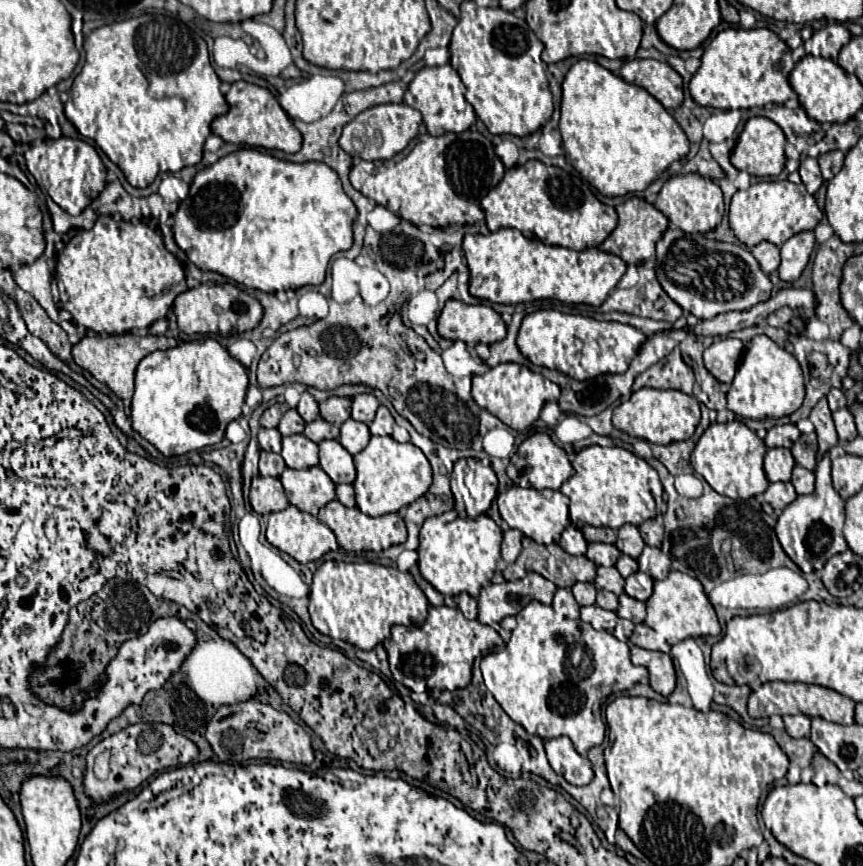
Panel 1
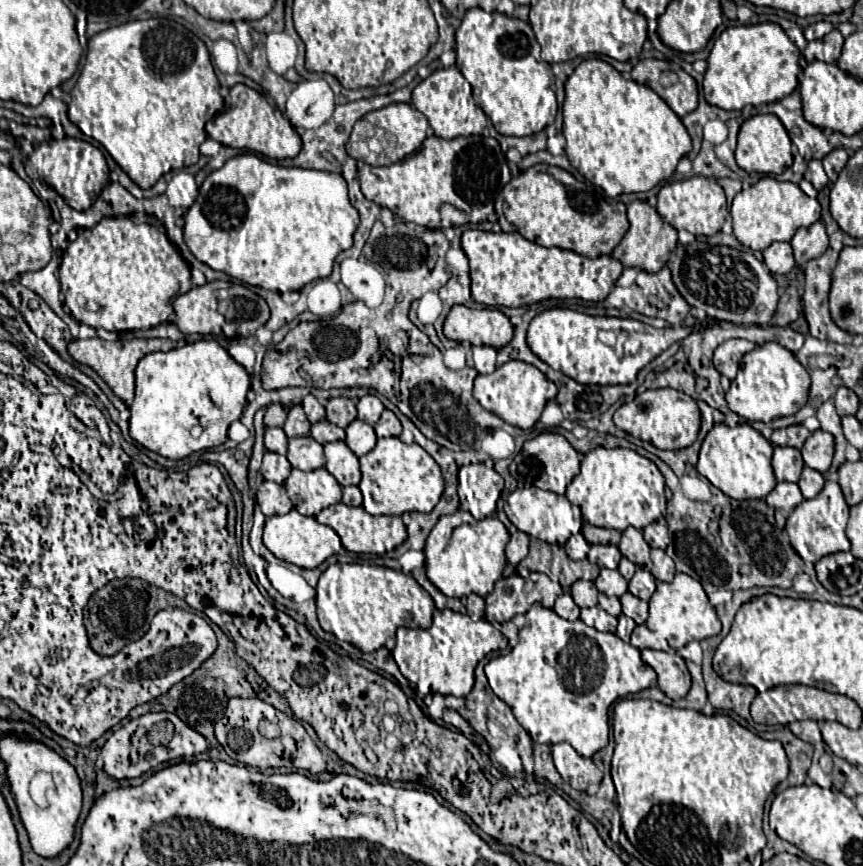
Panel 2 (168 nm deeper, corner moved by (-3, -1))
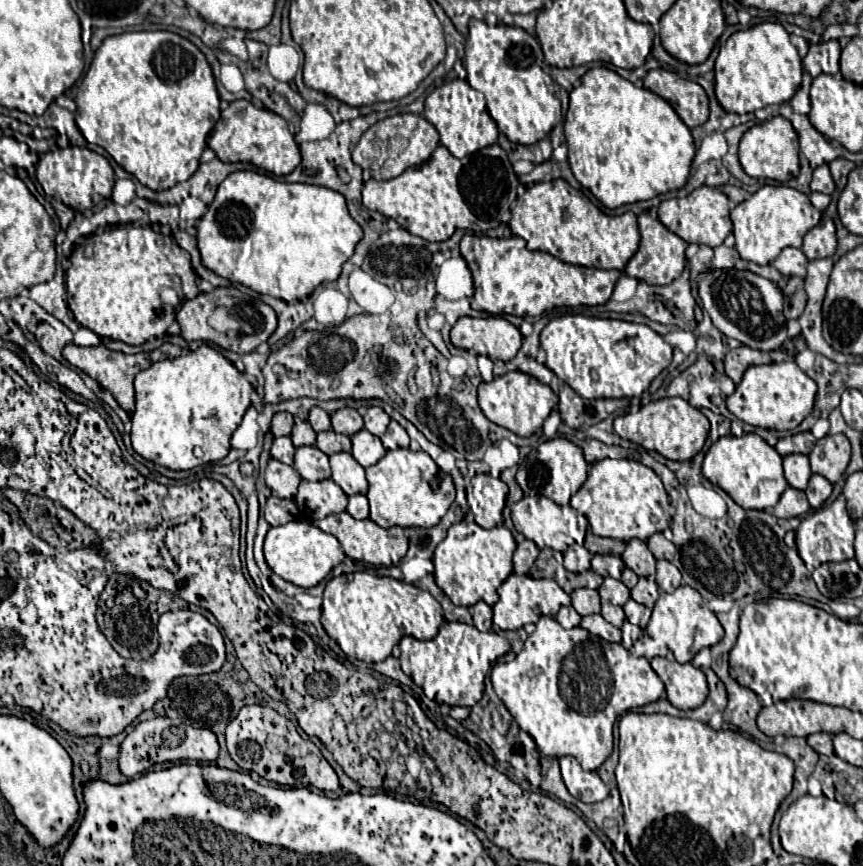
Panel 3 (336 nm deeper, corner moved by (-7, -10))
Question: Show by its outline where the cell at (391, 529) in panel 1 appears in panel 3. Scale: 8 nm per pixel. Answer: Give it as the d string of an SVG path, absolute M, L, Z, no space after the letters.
M349 513L327 515L325 519L315 521L315 525L321 531L325 531L325 533L335 535L339 539L345 555L351 557L351 559L355 559L355 561L365 561L365 563L373 563L373 565L387 565L387 567L391 567L391 565L399 565L399 561L407 553L407 537L405 537L405 533L403 533L401 527L383 529L377 523L373 523L371 519L357 521Z

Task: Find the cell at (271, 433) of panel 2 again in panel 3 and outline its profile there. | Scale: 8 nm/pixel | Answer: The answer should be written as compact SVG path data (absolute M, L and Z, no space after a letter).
M277 437L273 441L273 447L271 447L271 457L273 459L291 465L293 463L293 455L295 455L295 445L293 445L291 437Z

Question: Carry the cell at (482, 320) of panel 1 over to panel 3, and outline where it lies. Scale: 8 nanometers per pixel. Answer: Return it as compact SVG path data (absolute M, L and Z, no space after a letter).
M461 317L451 329L451 343L491 359L509 361L521 349L523 335L503 317Z

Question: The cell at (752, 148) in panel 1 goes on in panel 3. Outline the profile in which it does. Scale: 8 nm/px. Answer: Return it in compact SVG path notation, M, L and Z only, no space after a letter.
M773 117L753 125L739 143L739 161L749 177L773 179L785 183L799 175L799 139L793 125L783 117Z

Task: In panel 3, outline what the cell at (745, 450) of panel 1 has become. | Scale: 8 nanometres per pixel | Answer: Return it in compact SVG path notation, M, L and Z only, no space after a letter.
M745 433L743 437L727 435L713 443L703 459L703 475L713 485L717 483L743 509L775 507L781 493L787 489L781 455L771 445L767 445L757 433Z

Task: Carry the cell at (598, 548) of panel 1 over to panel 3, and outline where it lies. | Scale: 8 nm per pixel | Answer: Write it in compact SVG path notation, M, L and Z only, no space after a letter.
M593 555L593 559L591 559L591 569L601 577L619 579L623 567L625 565L623 565L621 557L615 557L615 555Z

